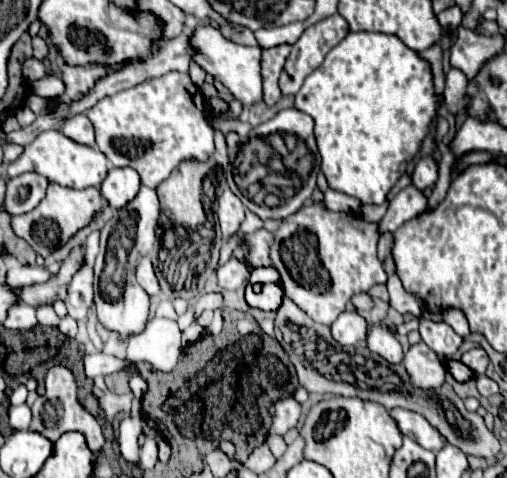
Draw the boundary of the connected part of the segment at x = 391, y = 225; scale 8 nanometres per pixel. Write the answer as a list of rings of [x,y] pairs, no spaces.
[[[413,184],[403,188],[389,204],[387,214],[379,222],[379,232],[395,232],[401,224],[413,220],[415,216],[423,214],[427,210],[427,200],[421,190],[417,190]]]

